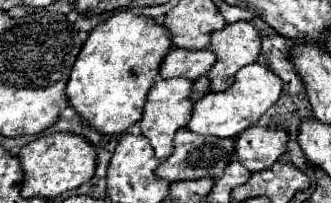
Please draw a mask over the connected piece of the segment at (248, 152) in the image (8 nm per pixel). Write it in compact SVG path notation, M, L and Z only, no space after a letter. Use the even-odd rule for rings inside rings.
M249 127L237 139L237 157L249 171L269 169L287 151L287 129Z

